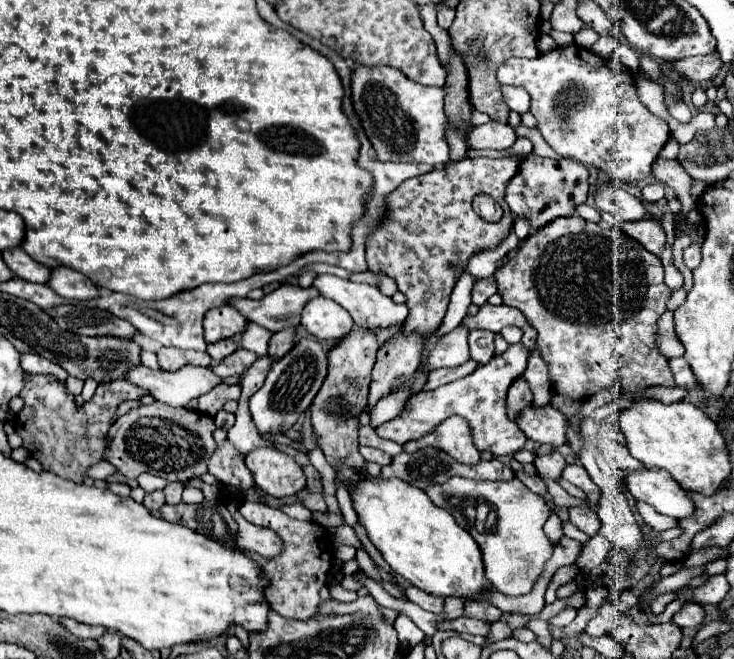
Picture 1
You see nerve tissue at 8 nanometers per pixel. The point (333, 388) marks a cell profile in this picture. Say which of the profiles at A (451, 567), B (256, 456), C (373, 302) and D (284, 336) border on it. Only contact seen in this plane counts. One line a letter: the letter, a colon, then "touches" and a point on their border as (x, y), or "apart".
A: touches (348, 465)
B: apart
C: touches (364, 328)
D: apart

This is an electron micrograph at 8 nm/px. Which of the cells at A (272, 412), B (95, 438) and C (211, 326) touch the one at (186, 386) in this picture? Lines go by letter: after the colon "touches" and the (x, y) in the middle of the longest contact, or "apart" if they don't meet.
A: apart
B: touches (135, 384)
C: apart

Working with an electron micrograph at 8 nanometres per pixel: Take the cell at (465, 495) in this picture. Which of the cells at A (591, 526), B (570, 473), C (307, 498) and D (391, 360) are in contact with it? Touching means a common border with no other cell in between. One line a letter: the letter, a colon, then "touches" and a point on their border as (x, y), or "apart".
A: apart
B: apart
C: apart
D: apart

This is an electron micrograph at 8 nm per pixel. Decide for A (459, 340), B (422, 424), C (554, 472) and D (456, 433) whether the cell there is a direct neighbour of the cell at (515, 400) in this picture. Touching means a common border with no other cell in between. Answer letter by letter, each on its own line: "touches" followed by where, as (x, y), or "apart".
A: apart
B: touches (506, 399)
C: apart
D: apart

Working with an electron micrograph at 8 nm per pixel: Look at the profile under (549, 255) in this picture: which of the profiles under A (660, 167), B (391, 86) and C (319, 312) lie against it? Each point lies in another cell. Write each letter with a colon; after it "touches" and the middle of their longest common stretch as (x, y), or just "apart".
A: apart
B: apart
C: apart

